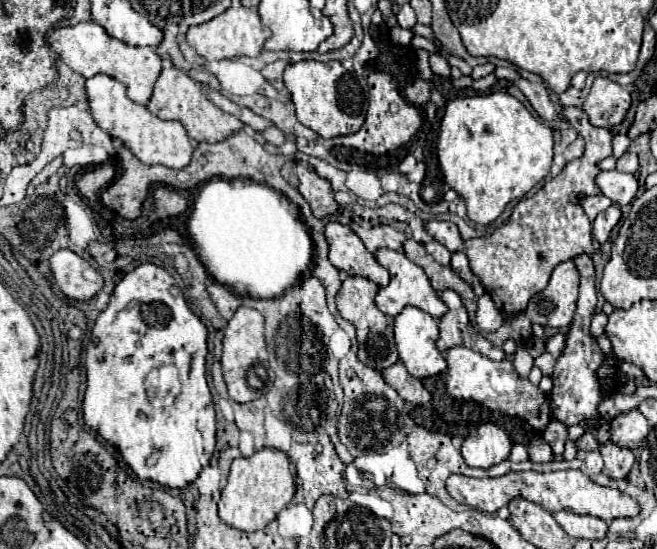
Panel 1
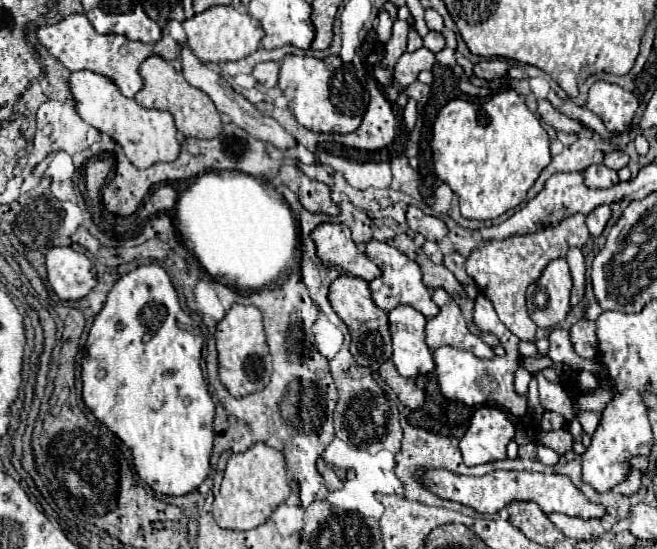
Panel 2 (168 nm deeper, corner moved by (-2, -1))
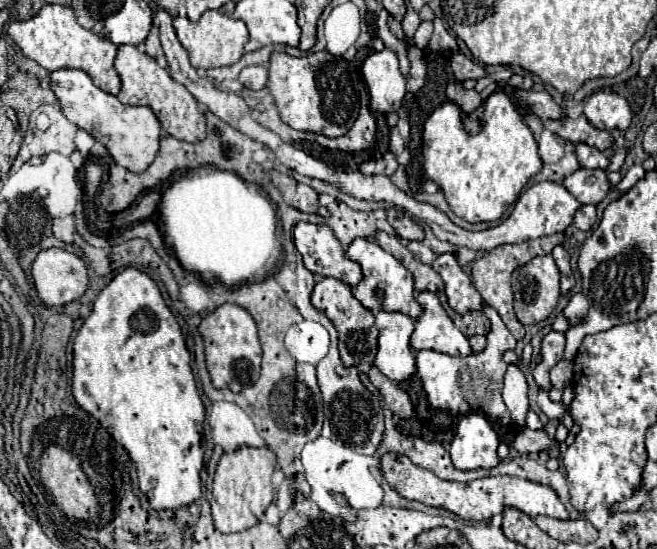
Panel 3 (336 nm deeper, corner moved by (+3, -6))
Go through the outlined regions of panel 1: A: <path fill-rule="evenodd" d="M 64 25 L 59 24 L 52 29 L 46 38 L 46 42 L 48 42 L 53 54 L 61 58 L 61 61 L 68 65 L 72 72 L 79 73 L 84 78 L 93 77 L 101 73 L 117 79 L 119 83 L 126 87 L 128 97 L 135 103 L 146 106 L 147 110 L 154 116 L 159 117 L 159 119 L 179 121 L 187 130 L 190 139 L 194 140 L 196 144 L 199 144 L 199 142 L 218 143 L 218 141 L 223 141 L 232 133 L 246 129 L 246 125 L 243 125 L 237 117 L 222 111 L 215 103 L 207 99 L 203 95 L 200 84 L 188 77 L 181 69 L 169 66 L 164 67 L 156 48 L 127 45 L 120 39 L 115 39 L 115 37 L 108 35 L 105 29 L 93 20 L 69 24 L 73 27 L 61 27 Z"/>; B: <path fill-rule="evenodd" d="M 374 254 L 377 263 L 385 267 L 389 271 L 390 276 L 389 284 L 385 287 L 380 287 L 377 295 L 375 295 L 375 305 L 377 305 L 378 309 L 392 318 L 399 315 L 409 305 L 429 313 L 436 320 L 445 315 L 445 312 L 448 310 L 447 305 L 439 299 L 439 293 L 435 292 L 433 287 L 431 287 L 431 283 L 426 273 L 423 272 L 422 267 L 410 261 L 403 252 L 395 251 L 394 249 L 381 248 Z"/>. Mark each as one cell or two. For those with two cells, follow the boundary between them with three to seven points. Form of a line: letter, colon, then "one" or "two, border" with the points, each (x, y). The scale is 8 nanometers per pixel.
A: two, border (162, 65), (153, 85), (146, 105)
B: one

